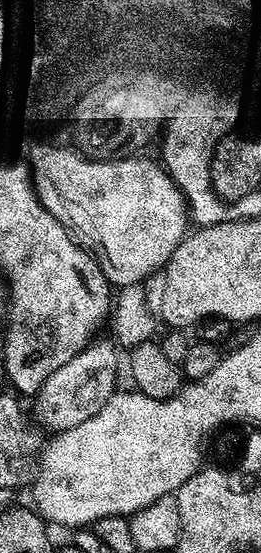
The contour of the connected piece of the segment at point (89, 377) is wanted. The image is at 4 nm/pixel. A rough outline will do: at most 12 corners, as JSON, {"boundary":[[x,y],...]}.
{"boundary":[[92,339],[34,396],[48,432],[82,425],[115,396],[121,351]]}

